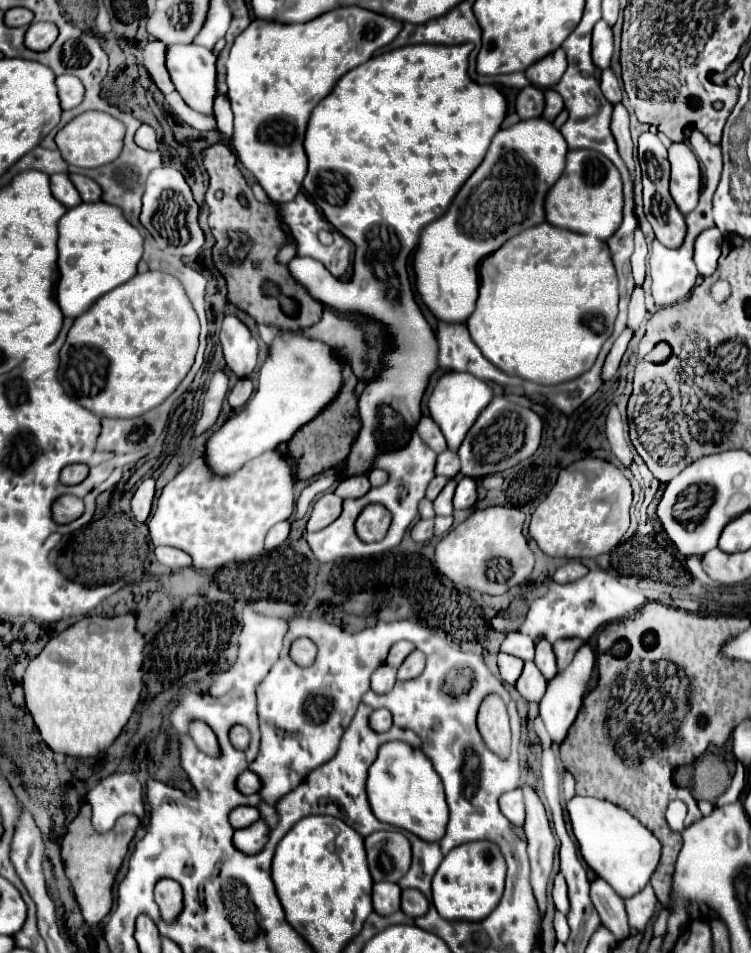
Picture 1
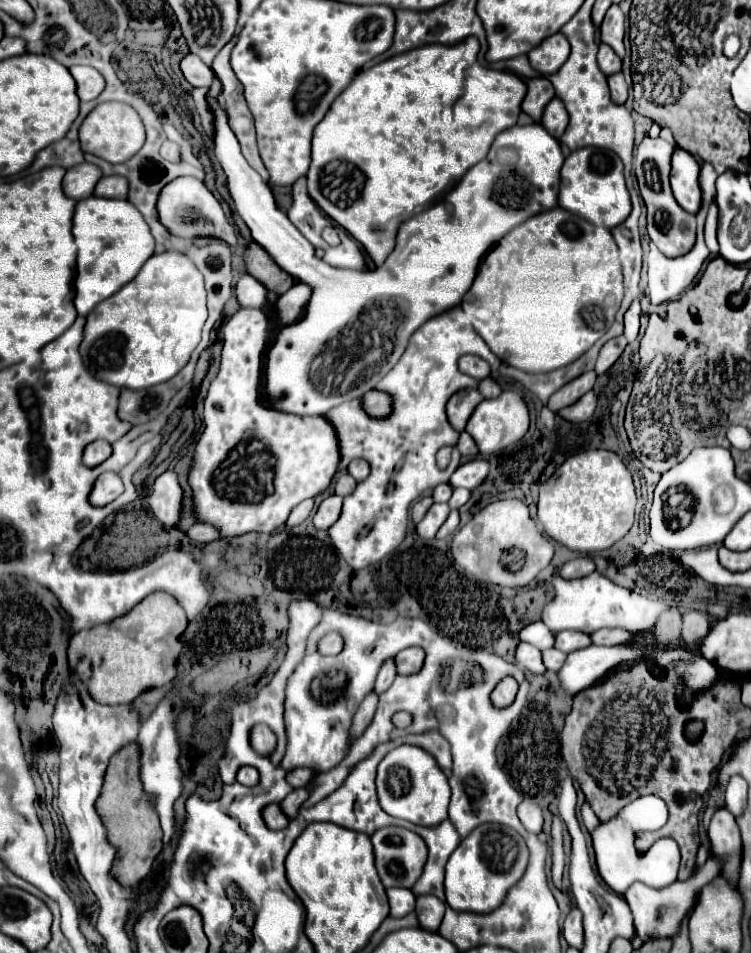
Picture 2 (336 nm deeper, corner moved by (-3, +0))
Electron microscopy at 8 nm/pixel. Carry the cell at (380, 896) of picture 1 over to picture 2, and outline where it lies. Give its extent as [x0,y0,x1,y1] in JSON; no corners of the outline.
[386,887,416,918]

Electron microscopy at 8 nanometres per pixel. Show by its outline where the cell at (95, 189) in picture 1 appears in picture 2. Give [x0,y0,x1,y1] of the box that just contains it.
[94,176,128,200]

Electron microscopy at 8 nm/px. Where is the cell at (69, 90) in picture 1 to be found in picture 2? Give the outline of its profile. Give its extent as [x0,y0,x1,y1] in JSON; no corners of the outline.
[70,66,106,102]

